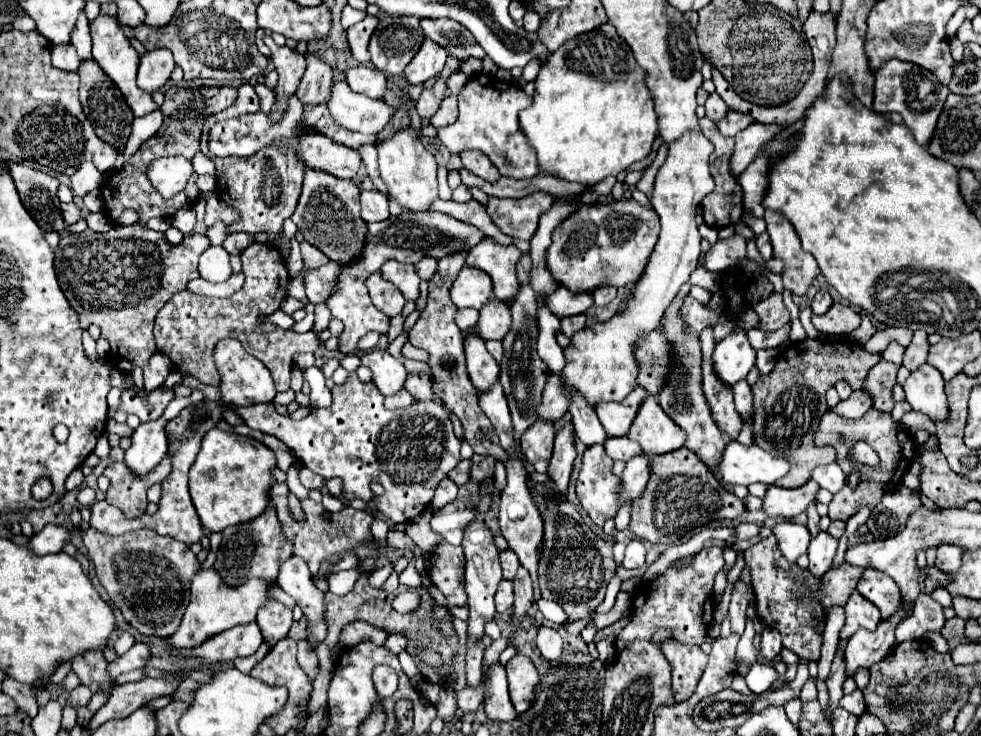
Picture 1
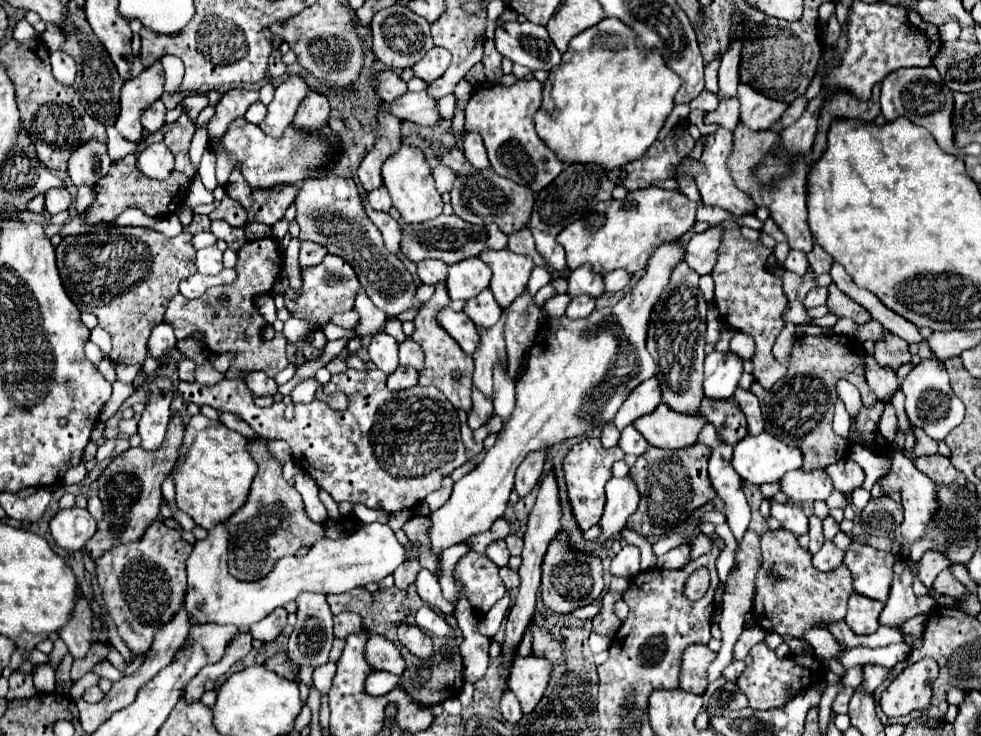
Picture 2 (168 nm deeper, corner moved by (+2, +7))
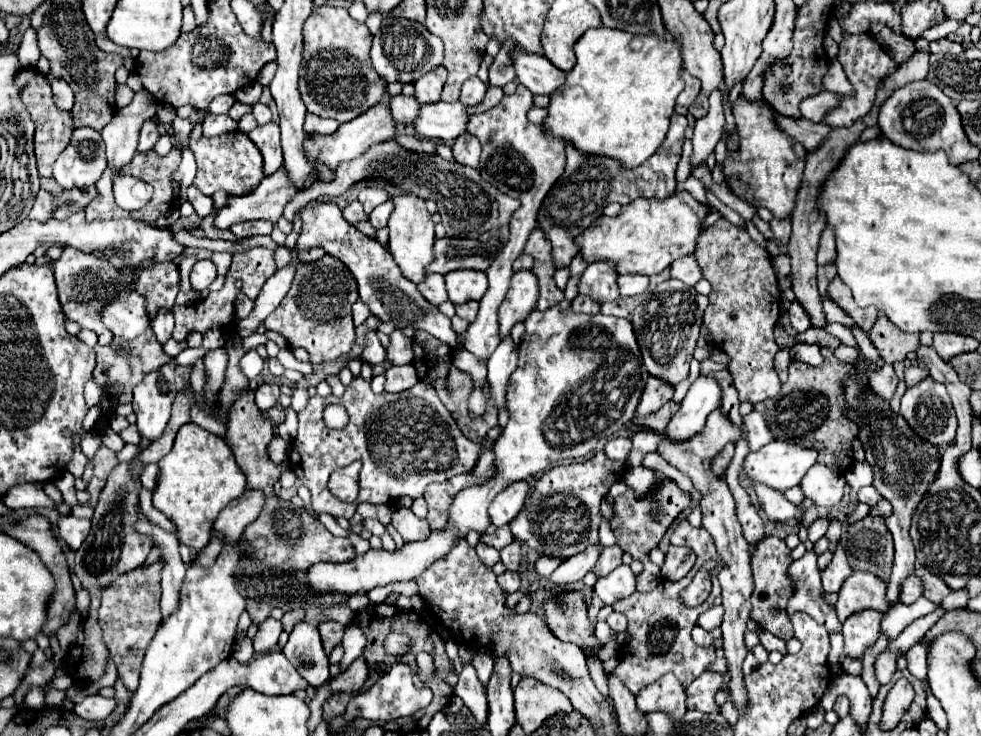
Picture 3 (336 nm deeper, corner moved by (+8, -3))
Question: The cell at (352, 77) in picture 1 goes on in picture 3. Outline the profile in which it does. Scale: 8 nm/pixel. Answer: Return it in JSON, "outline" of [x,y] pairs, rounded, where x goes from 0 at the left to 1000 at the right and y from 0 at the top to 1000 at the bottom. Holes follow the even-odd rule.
{"outline":[[[402,130],[398,136],[398,147],[400,147],[400,155],[402,155],[402,163],[412,168],[412,171],[418,171],[422,166],[422,160],[426,160],[426,136],[422,130]]]}

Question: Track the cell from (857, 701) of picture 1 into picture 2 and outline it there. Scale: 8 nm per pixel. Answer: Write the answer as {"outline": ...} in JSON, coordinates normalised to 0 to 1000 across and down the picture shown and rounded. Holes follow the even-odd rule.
{"outline":[[[883,902],[881,905],[881,921],[879,921],[877,935],[881,935],[881,940],[891,940],[901,927],[903,918],[905,918],[905,908]]]}

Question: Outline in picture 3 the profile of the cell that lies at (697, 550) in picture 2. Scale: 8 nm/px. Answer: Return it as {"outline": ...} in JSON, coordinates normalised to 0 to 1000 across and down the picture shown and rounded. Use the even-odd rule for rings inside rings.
{"outline":[[[683,742],[679,750],[679,764],[675,769],[675,785],[679,788],[693,788],[697,785],[707,769],[707,750],[703,745]]]}

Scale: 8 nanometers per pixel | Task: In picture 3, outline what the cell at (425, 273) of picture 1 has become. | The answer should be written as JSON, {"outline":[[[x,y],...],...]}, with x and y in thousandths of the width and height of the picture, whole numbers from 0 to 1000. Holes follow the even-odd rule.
{"outline":[[[436,372],[434,380],[430,386],[426,386],[426,394],[442,416],[449,416],[451,410],[457,408],[457,397],[455,397],[455,386],[453,386],[451,372]]]}

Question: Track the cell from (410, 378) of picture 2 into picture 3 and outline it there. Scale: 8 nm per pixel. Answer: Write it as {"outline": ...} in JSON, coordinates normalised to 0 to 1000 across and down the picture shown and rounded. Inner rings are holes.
{"outline":[[[420,495],[398,497],[393,503],[393,533],[410,533],[420,527],[424,519],[426,519],[426,508]]]}

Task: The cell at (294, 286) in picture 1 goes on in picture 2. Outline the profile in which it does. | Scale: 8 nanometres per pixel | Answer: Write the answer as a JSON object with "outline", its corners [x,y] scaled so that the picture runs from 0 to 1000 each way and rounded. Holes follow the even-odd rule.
{"outline":[[[308,329],[308,337],[306,337],[306,364],[312,367],[312,364],[318,364],[318,361],[324,361],[330,348],[332,348],[332,337],[326,334],[326,332],[320,332],[320,329]]]}

